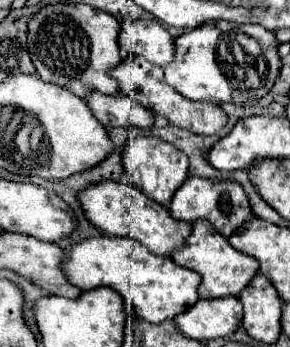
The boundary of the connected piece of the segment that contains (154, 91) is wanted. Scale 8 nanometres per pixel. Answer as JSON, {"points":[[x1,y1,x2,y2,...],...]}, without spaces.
{"points":[[127,57,117,67,113,67,109,71,109,75,119,81,119,87,123,93,127,93,135,101,139,101,149,111,167,117,169,123,175,127,181,127,181,129,187,129,187,131,199,133,199,135,213,135,227,123,227,115,221,107,217,107,211,101,191,101,191,99,179,95,171,85,165,83,163,69,155,67,153,63,147,63,147,59]]}

